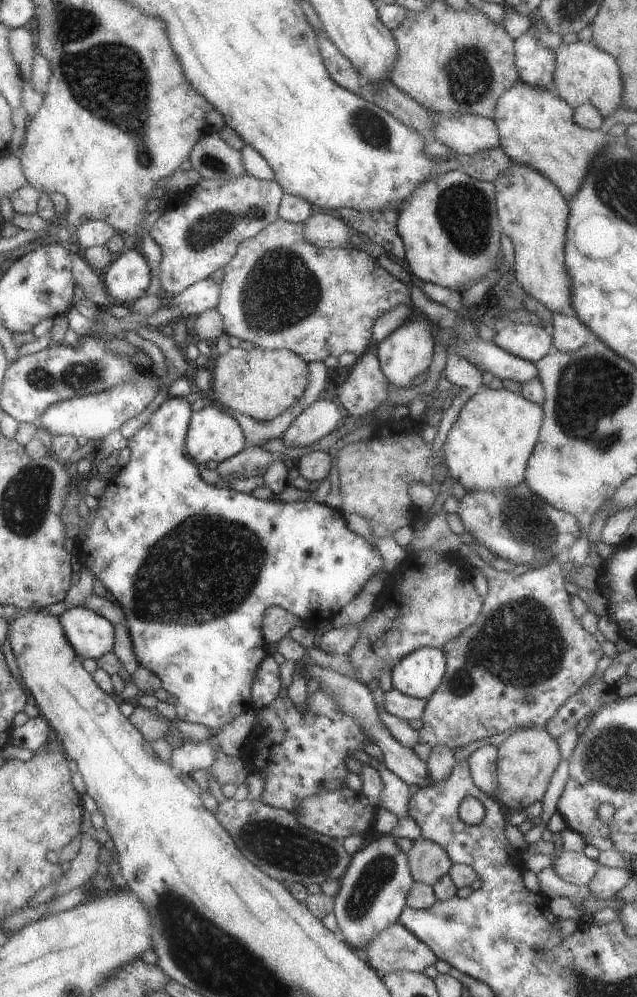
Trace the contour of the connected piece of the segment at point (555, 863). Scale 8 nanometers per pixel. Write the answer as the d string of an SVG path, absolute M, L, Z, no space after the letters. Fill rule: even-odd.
M577 851L560 852L551 860L553 872L566 883L586 886L596 873L598 862Z

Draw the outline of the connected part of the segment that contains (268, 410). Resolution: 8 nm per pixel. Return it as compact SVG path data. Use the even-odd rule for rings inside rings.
M230 347L224 354L214 357L207 396L242 415L268 421L293 406L303 394L307 384L307 365L300 356L287 349Z

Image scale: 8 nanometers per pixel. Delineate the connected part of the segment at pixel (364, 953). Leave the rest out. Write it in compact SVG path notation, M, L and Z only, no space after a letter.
M397 921L376 934L368 946L354 951L379 976L398 970L422 972L438 960L426 944Z

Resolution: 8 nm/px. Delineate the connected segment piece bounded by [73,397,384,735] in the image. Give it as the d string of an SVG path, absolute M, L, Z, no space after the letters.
M169 397L150 414L147 423L128 438L130 459L119 469L114 478L107 481L103 494L97 499L99 504L95 512L89 511L85 518L85 528L80 518L80 532L73 538L75 551L81 566L91 570L93 578L101 583L109 594L113 595L124 616L124 625L129 632L132 651L139 667L149 670L159 678L160 687L177 698L174 705L179 720L194 722L207 726L210 735L214 735L221 726L225 726L232 718L247 709L254 710L250 701L250 686L263 657L267 654L262 638L261 625L265 609L269 605L277 605L287 609L308 626L315 626L322 620L331 619L353 600L363 585L373 574L383 570L383 559L376 547L369 545L365 539L349 531L343 522L340 509L334 509L325 502L311 500L295 500L283 502L279 499L261 500L237 491L236 487L208 485L199 477L197 468L185 458L183 443L187 432L188 420L191 416L189 402L181 398Z

